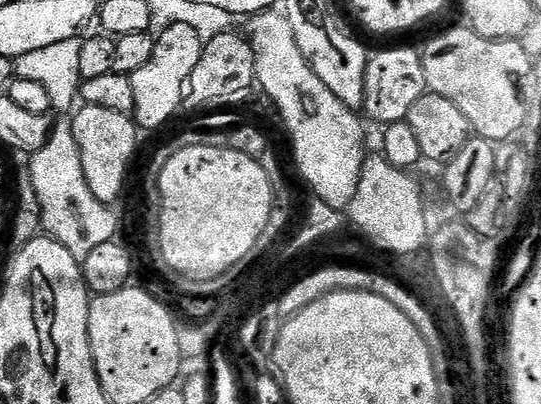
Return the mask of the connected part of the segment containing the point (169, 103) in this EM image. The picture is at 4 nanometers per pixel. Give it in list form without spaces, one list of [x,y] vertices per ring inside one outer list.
[[[171,24],[163,33],[158,33],[153,55],[141,70],[131,73],[135,110],[133,119],[140,129],[163,128],[179,112],[189,92],[193,70],[201,62],[205,36],[191,24]]]

